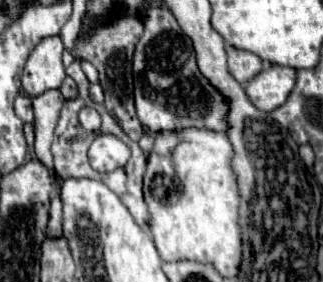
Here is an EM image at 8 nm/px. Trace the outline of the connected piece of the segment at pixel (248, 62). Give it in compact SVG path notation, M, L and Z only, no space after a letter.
M227 46L227 56L229 56L229 72L241 86L245 86L263 68L263 60L253 52Z

